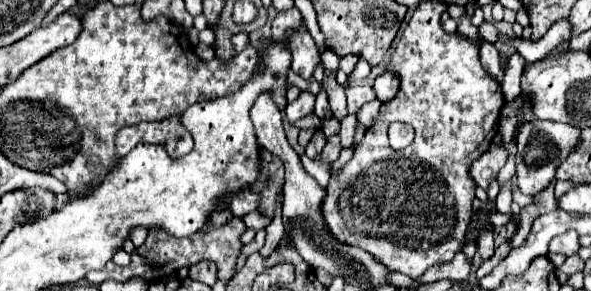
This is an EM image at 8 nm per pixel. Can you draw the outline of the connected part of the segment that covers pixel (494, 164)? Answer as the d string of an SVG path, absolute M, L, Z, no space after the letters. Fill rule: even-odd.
M492 145L476 163L472 163L470 175L478 183L478 187L482 187L486 191L490 181L496 179L498 171L506 165L506 161L508 161L508 149L504 145L502 147Z

